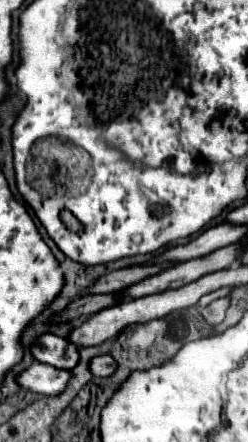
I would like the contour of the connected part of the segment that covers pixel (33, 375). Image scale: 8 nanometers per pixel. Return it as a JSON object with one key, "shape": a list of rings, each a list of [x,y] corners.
{"shape":[[[34,363],[18,377],[18,385],[42,395],[60,395],[68,387],[70,377],[72,377],[70,371],[56,369],[44,363]]]}

